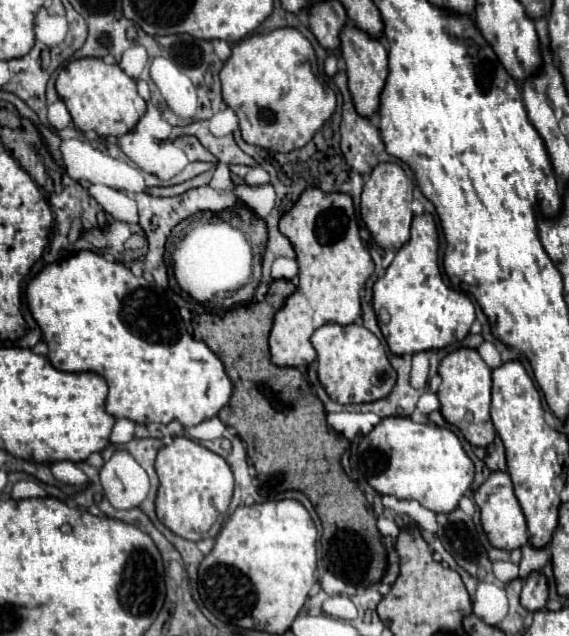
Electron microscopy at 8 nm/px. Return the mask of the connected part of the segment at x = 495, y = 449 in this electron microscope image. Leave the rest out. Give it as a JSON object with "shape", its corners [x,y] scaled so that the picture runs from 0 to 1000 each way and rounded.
{"shape":[[[870,687],[870,693],[863,700],[856,700],[856,715],[852,715],[852,728],[863,741],[888,741],[888,706],[877,687]]]}

